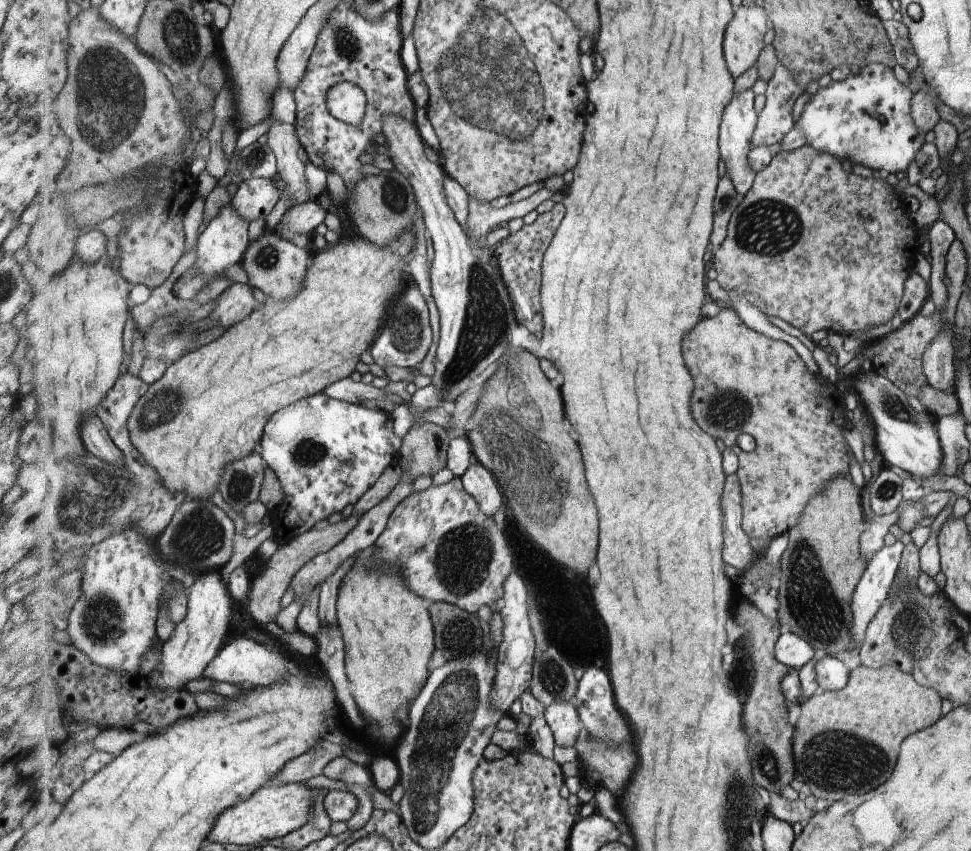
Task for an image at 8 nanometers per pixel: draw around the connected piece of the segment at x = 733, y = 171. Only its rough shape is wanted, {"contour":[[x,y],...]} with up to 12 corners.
{"contour":[[753,90],[734,96],[721,124],[720,154],[743,196],[756,172],[749,163],[757,108]]}

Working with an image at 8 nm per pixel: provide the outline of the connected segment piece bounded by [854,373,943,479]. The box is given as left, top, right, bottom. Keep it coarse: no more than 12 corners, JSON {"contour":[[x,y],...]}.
{"contour":[[877,373],[854,391],[884,464],[928,479],[942,468],[936,419]]}

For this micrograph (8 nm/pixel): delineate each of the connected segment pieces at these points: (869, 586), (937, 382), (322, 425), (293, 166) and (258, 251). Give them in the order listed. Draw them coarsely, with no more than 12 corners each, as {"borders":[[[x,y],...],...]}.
{"borders":[[[904,541],[879,550],[854,595],[852,635],[863,646],[895,582]],[[947,327],[923,354],[923,374],[935,391],[954,385],[953,333]],[[324,393],[273,414],[279,546],[397,463],[389,414]],[[273,123],[264,140],[293,206],[311,199],[294,125]],[[274,230],[251,242],[249,284],[274,300],[301,293],[313,255]]]}

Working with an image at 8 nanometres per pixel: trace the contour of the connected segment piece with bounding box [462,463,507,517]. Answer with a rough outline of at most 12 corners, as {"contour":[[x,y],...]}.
{"contour":[[476,463],[464,488],[489,517],[507,506],[507,495],[487,466]]}

